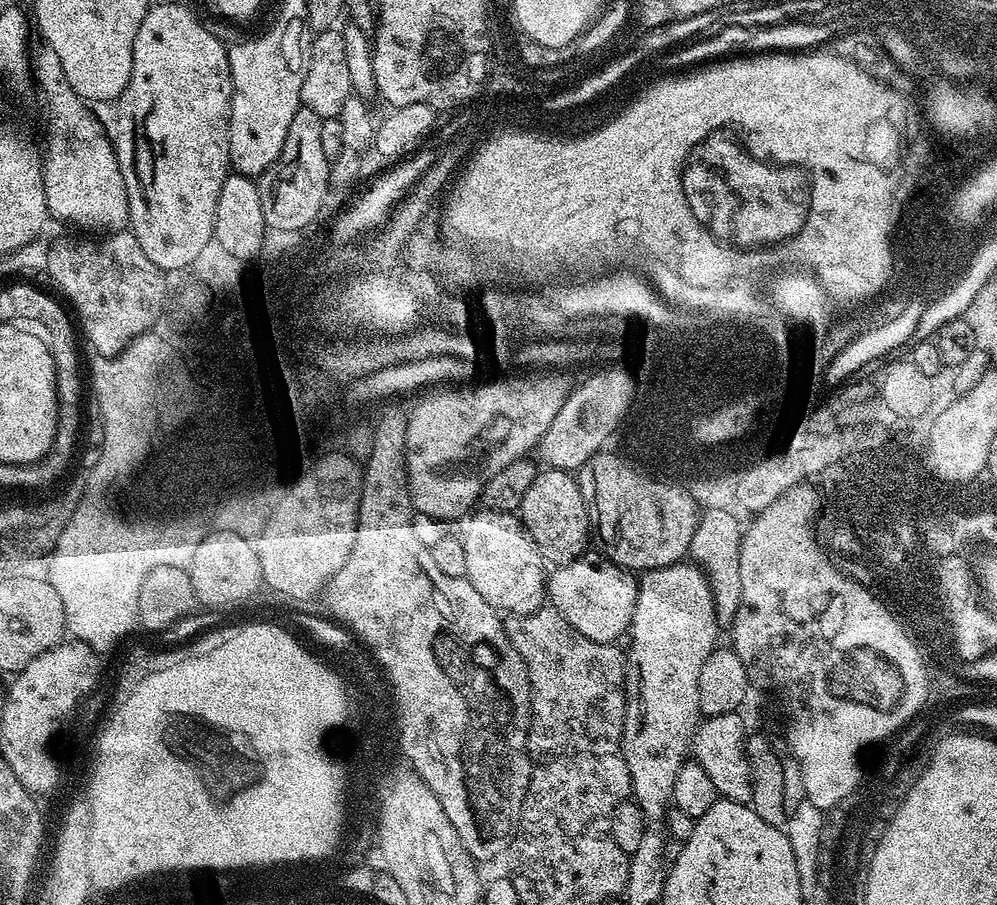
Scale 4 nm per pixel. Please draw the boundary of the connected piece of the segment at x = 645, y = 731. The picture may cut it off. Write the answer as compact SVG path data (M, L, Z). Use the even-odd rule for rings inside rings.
M692 562L671 564L669 568L652 568L639 577L640 593L630 629L632 649L626 652L628 662L628 709L624 715L622 751L632 779L632 796L649 821L663 821L672 804L674 778L686 763L693 747L696 730L702 723L698 700L698 678L706 658L716 651L722 625L716 616L715 598L703 567Z

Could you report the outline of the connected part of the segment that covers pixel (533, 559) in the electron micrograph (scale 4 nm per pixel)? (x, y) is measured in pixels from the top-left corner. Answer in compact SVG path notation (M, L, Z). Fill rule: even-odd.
M476 510L465 515L460 526L458 535L466 549L466 578L492 608L501 614L525 616L545 607L546 561L528 537L519 515Z

